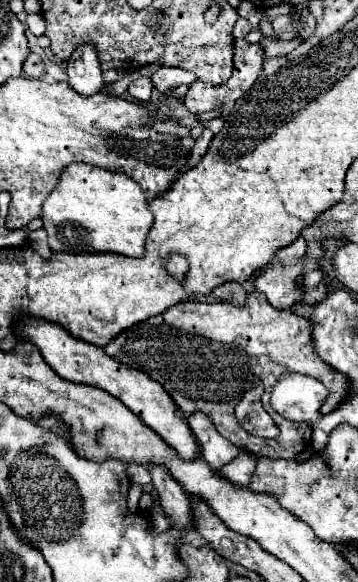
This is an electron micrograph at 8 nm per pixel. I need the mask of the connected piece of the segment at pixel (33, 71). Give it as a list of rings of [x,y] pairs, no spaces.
[[[30,53],[28,59],[26,59],[26,65],[24,65],[24,73],[28,77],[34,77],[34,79],[40,79],[44,75],[44,59],[38,57],[36,53]]]

